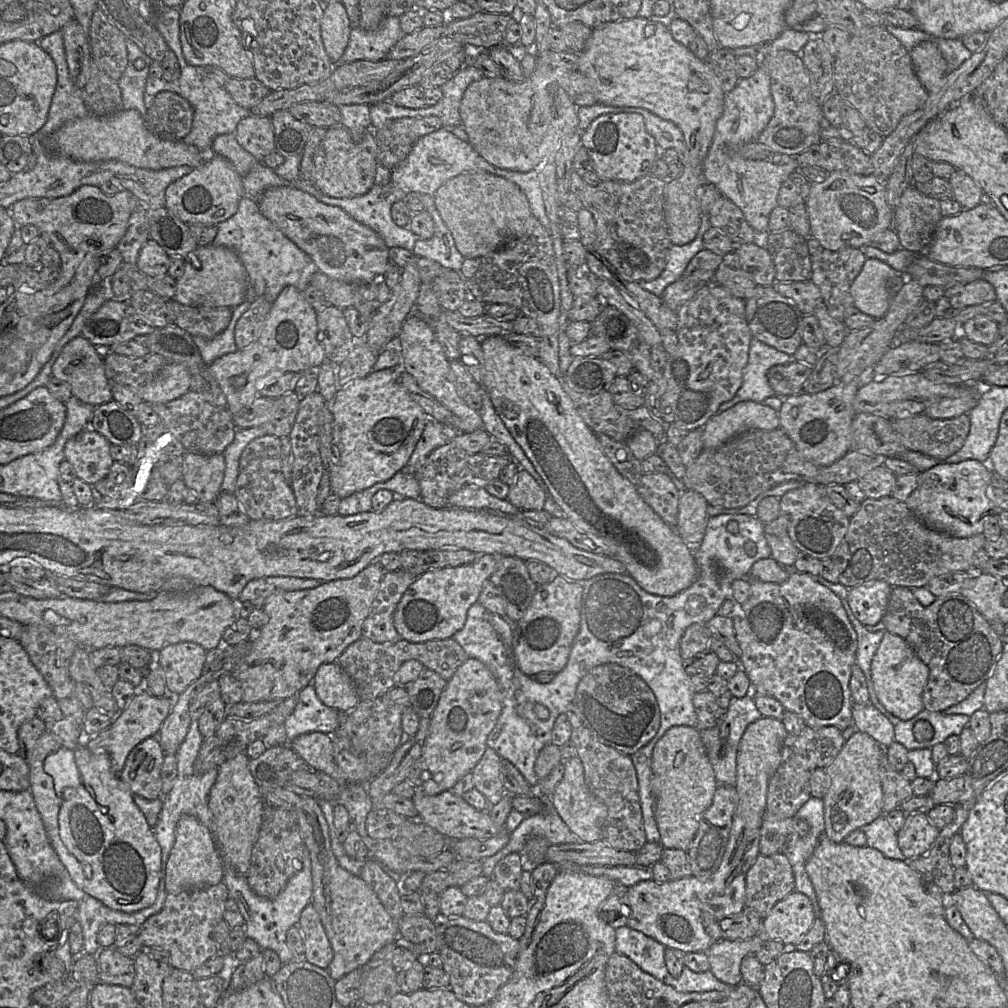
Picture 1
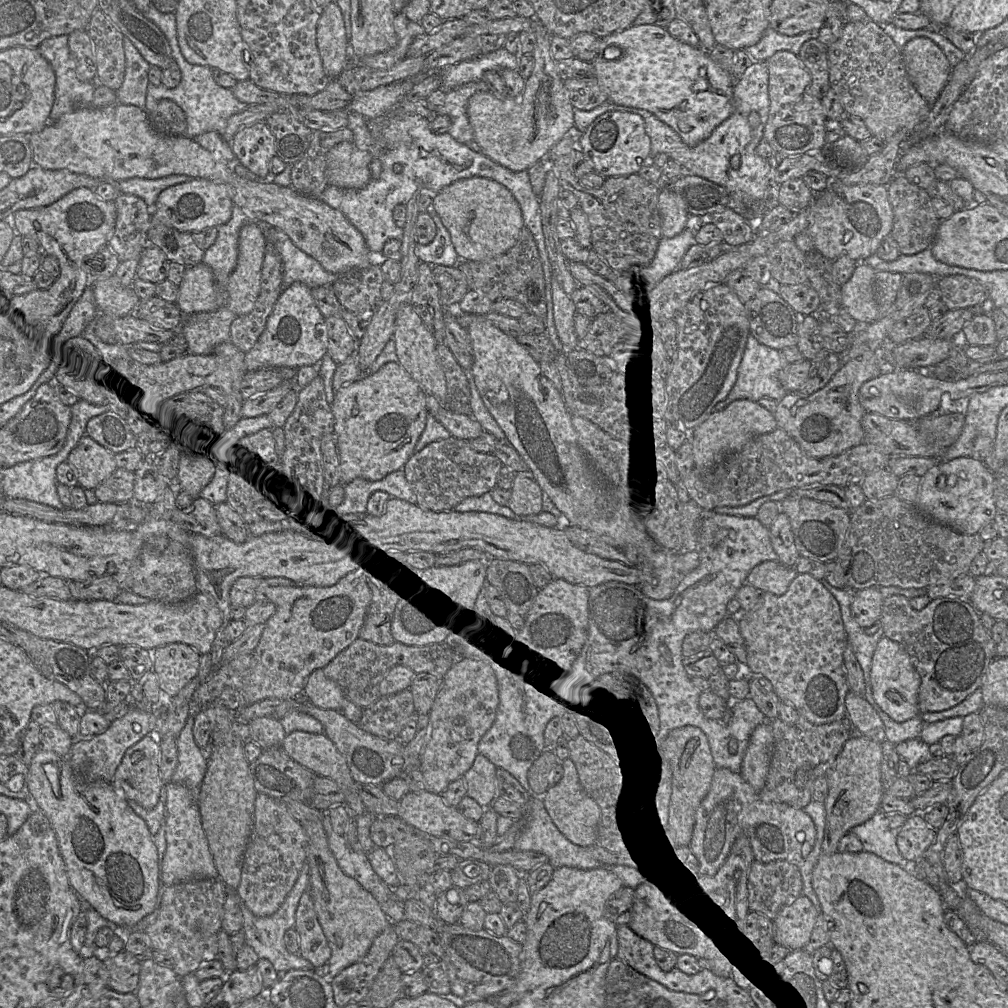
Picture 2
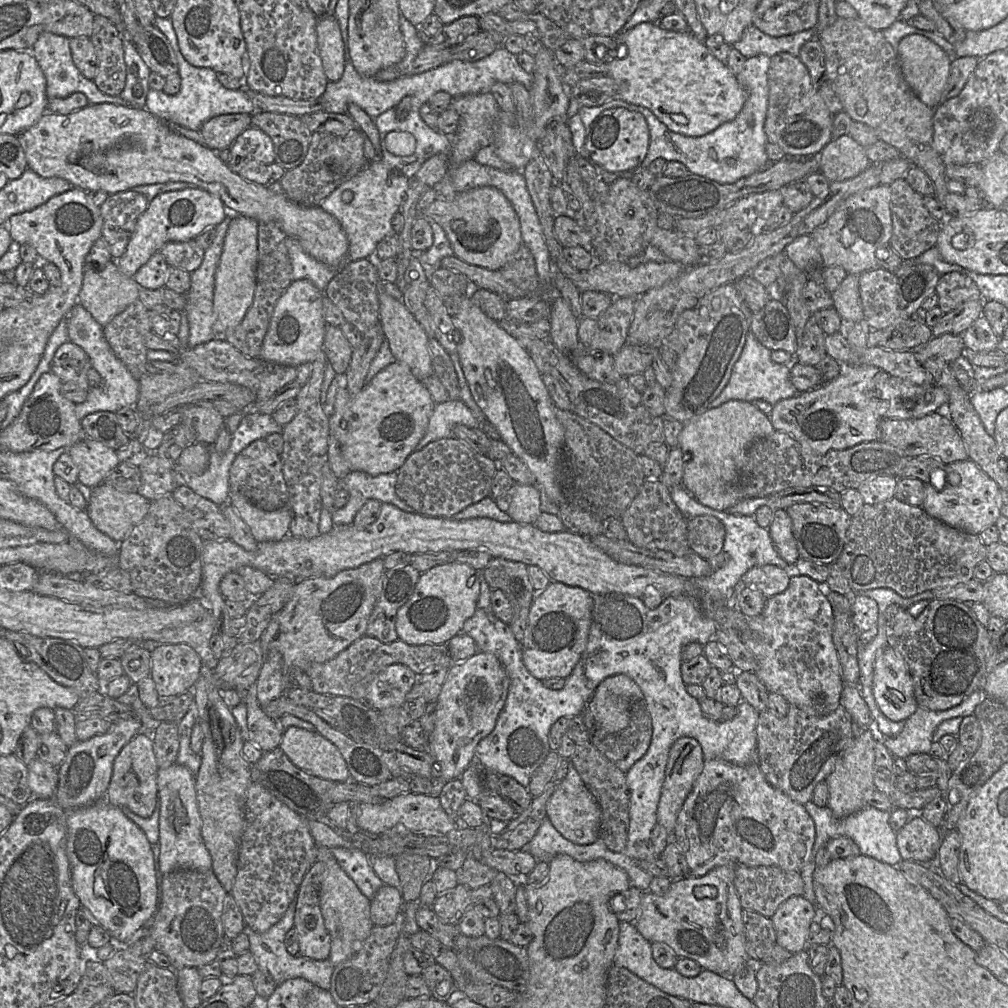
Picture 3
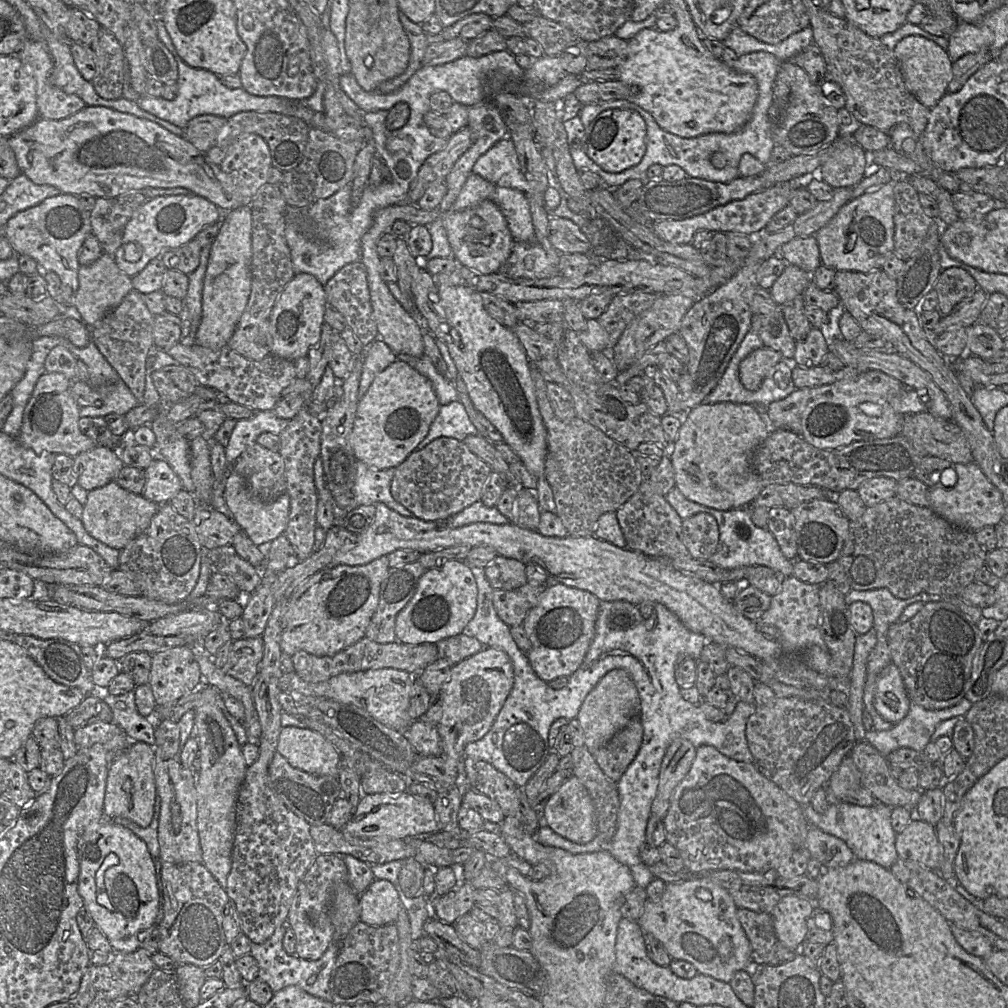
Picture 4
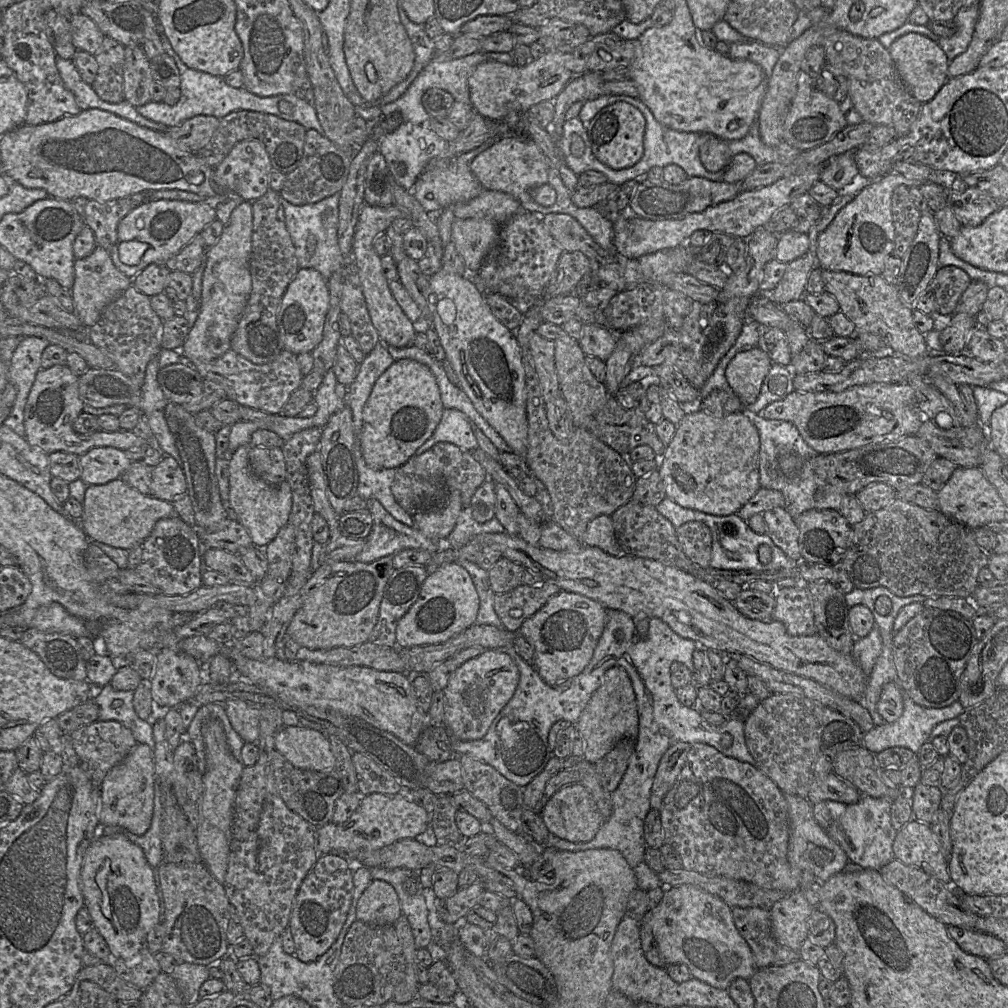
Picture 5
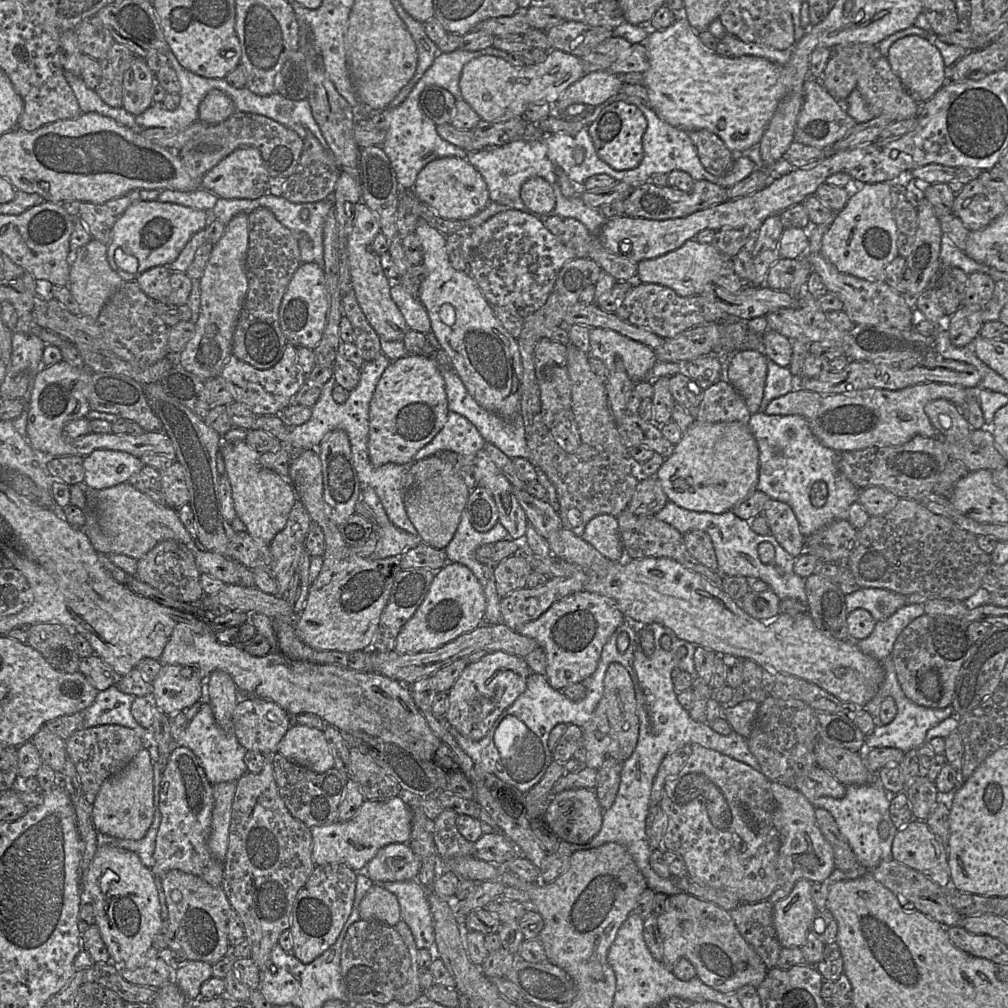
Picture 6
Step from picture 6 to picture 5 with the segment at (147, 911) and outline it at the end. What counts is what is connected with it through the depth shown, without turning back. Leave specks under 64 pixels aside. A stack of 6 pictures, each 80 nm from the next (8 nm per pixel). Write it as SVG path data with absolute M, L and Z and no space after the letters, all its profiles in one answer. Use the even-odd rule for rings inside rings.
M97 832L85 852L81 870L81 890L94 927L105 939L113 959L137 958L150 931L159 923L160 903L156 890L154 868L148 863L144 851L125 836L102 836Z

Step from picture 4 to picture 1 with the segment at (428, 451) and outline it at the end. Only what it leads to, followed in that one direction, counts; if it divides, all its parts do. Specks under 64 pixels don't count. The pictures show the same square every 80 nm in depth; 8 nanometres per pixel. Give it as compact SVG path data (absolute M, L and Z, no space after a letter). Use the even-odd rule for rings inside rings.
M449 442L432 451L424 465L416 473L415 477L421 490L420 499L432 508L445 508L448 506L448 498L451 494L466 486L484 488L492 480L497 479L502 469L511 461L510 455L487 456L482 453L469 454Z

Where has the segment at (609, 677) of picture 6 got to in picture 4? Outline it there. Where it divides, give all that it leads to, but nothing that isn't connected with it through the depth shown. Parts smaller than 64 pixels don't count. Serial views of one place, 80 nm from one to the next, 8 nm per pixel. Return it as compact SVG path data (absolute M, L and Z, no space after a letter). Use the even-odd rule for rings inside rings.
M620 668L610 670L587 695L578 713L577 720L584 732L584 746L594 755L639 713L640 697L630 674Z

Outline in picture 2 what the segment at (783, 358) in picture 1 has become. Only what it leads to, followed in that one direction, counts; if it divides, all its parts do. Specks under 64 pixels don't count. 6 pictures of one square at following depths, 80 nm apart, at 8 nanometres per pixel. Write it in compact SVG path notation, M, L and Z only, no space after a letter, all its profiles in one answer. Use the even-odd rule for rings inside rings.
M749 334L744 354L738 367L735 385L727 398L715 405L714 411L723 410L731 402L737 399L748 399L757 402L761 398L770 397L776 401L781 401L788 392L781 385L778 379L778 373L787 364L788 362L779 350L759 343L752 334Z

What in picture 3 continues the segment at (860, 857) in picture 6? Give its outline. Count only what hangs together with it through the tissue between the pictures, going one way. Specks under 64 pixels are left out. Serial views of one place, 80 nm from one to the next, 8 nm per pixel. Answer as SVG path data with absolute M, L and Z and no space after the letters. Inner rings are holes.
M812 801L803 805L814 821L816 829L816 839L810 860L800 870L800 875L804 882L804 897L817 907L816 896L813 888L813 873L816 868L815 855L822 846L836 837L848 837L859 847L861 855L871 857L882 863L899 866L903 861L897 846L897 833L890 826L890 813L880 811L876 808L867 806L862 810L853 813L845 818L836 818L829 807L819 807Z

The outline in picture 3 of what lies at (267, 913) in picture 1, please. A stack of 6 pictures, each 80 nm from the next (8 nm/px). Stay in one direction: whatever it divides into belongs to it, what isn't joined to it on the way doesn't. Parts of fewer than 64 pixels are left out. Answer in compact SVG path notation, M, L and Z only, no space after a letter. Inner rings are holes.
M295 900L290 903L283 917L266 932L258 933L245 928L244 932L247 933L250 941L250 951L254 955L258 969L267 971L277 985L289 979L303 978L322 989L330 990L331 977L335 966L329 958L313 960L301 955L293 956L285 947L285 935L291 928L294 928L294 916Z

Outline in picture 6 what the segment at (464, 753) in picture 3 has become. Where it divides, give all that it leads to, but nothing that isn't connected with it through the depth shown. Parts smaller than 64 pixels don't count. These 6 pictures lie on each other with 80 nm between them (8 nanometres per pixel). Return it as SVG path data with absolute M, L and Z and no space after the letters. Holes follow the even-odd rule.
M502 650L490 652L480 660L469 663L449 690L446 721L463 736L474 741L481 740L488 734L497 718L525 691L530 674L531 670L524 658Z

